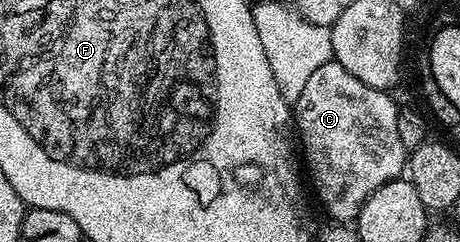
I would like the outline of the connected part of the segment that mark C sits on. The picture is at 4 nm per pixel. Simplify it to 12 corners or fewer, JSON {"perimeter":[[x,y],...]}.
{"perimeter":[[331,61],[291,118],[334,223],[407,170],[392,93]]}

